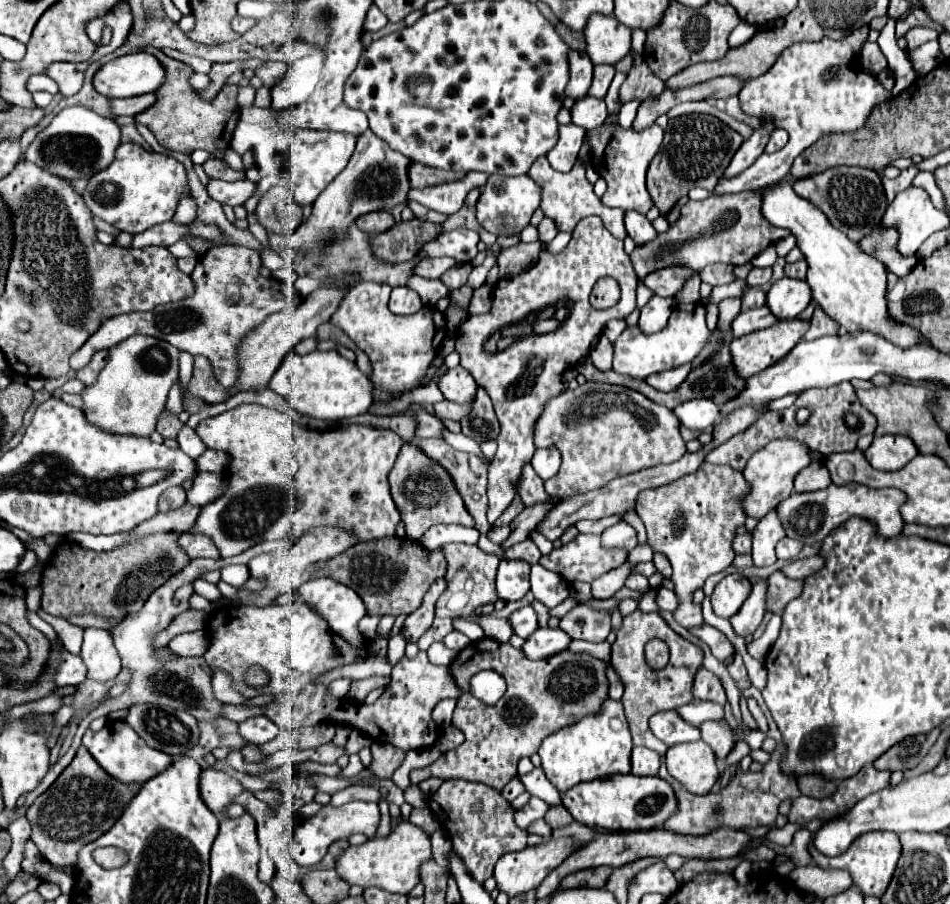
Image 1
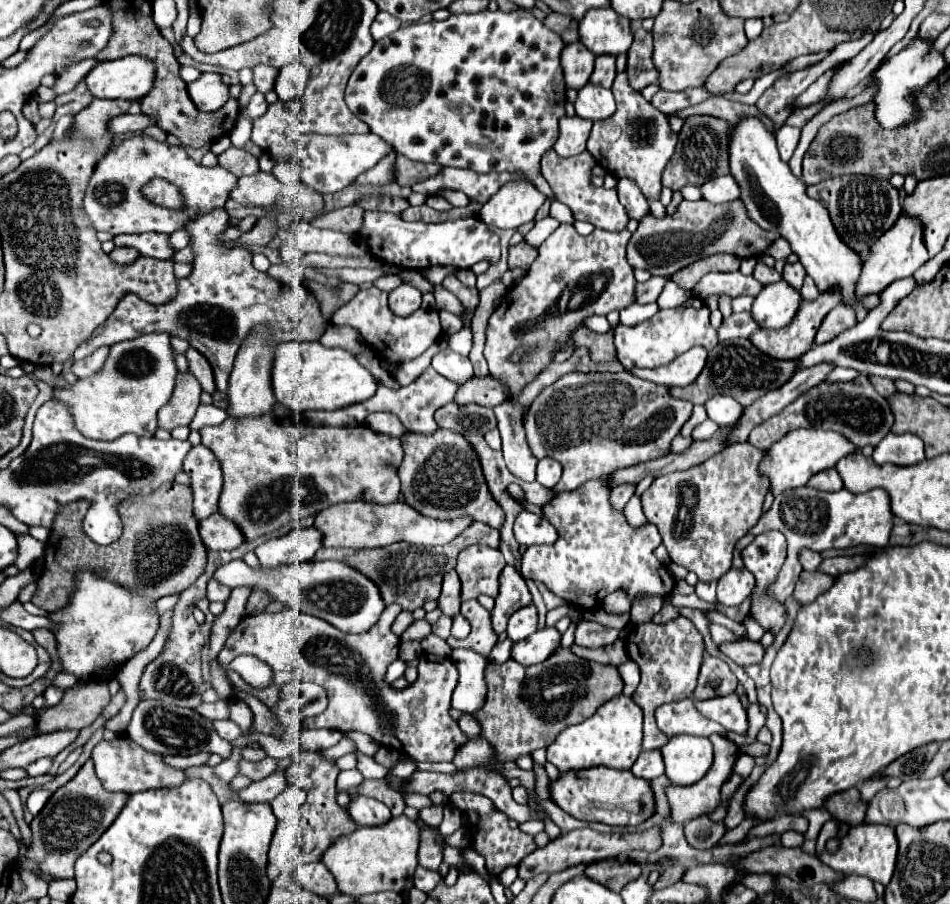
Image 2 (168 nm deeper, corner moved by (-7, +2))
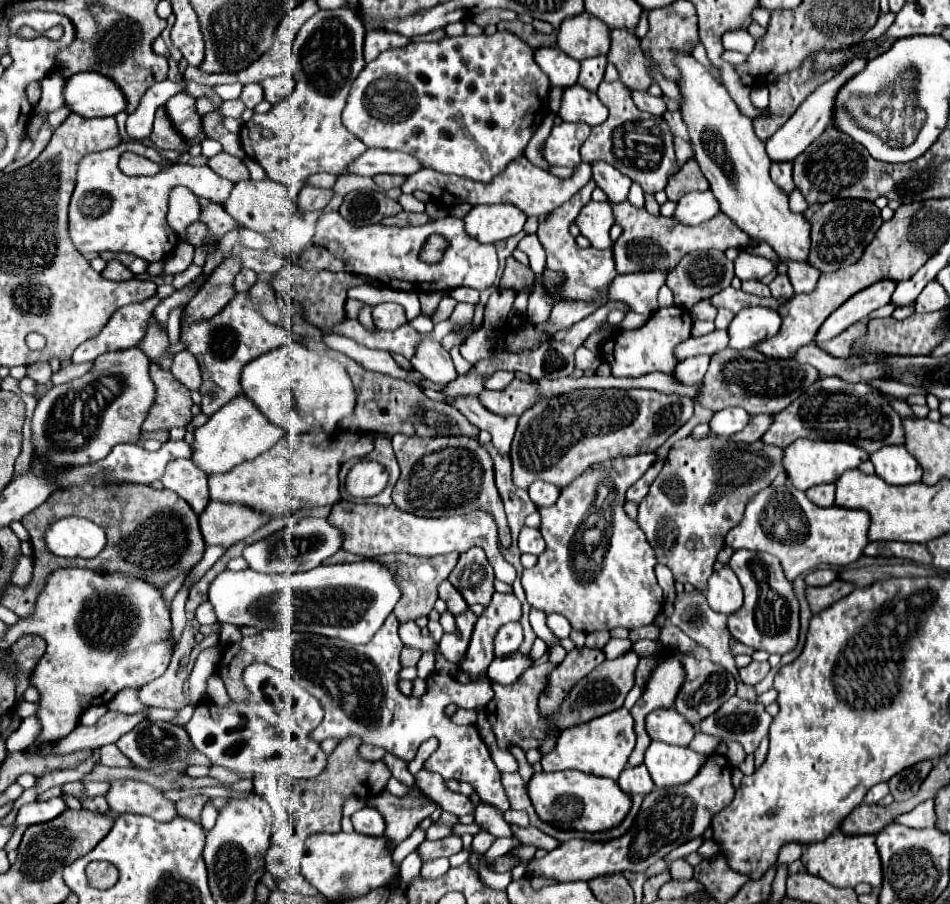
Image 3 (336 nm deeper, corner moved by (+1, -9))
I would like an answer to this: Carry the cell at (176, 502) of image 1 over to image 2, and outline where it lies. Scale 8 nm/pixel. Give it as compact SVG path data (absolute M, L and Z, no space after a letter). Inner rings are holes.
M176 481L166 483L158 487L148 497L134 497L124 503L120 503L120 517L124 523L124 533L114 545L98 547L92 539L86 537L82 531L82 519L88 511L88 501L80 499L70 505L64 505L56 519L54 527L50 531L50 537L46 541L46 553L44 553L44 569L38 579L38 593L34 595L32 603L38 607L64 607L68 605L74 589L76 589L76 575L80 571L90 571L110 583L118 583L118 587L126 587L126 591L148 597L148 599L160 599L166 595L176 595L178 591L184 591L190 587L198 575L202 575L206 567L206 547L198 535L198 521L192 515L192 489L188 485L180 485Z

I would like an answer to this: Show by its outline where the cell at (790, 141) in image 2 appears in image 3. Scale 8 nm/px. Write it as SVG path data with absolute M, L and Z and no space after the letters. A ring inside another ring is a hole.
M772 164L770 168L772 180L778 188L782 188L786 192L786 196L790 196L794 192L794 182L792 182L792 164Z

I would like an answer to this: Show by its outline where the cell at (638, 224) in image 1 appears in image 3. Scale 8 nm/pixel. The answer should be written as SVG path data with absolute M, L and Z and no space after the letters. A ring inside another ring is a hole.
M592 162L592 180L598 188L602 188L610 202L624 202L630 190L632 180L626 178L620 170L614 170L614 166L606 162Z

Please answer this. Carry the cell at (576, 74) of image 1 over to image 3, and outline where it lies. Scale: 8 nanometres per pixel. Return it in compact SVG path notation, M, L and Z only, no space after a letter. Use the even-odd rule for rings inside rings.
M538 48L534 50L534 60L538 62L540 70L550 78L552 86L568 88L574 86L580 74L580 62L570 58L558 48Z

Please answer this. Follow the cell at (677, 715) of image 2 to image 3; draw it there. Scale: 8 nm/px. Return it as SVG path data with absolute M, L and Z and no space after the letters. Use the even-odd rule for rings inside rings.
M662 708L646 716L646 732L652 740L688 746L696 734L696 728L690 726L674 708Z

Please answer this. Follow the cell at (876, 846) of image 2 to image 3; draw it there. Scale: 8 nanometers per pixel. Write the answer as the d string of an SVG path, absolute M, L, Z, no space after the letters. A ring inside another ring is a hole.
M836 832L828 840L804 848L800 860L806 866L808 874L818 876L832 886L854 888L856 884L866 882L872 888L880 888L882 866L880 866L880 856L878 856L878 850L874 846L874 840L876 840L876 836L870 836L870 834L866 834L866 836L846 836L842 832Z

